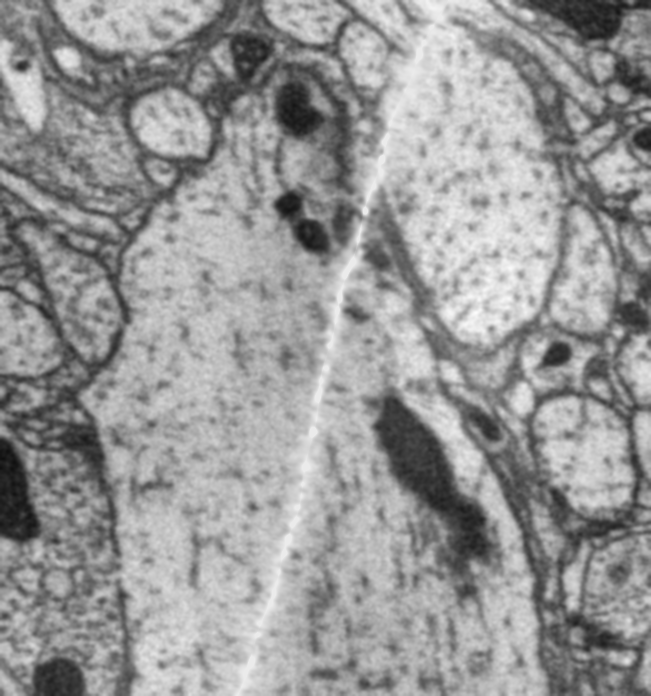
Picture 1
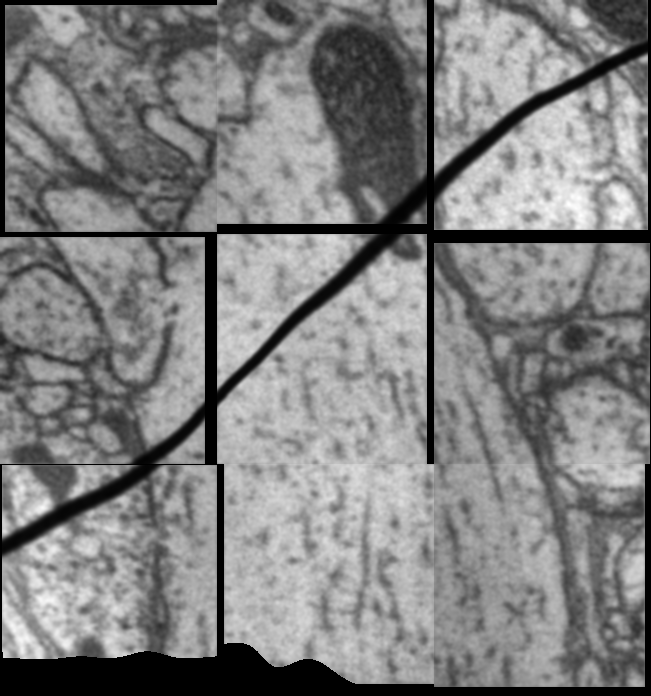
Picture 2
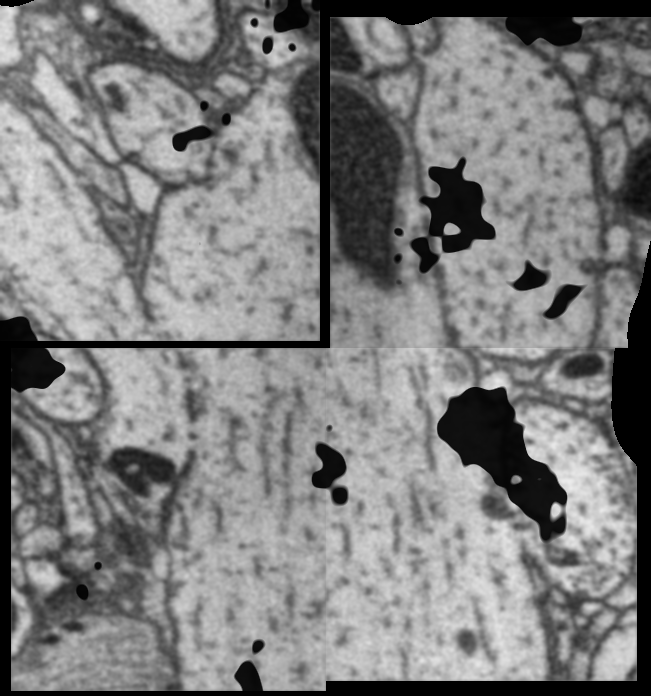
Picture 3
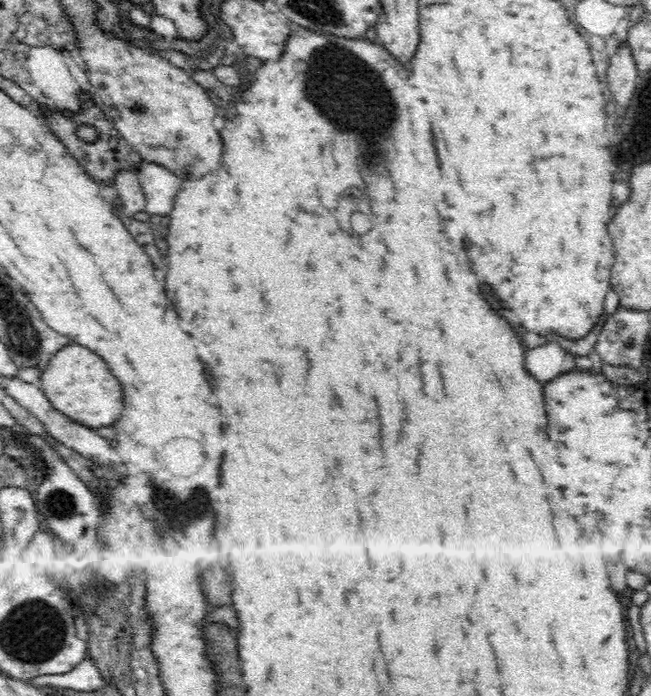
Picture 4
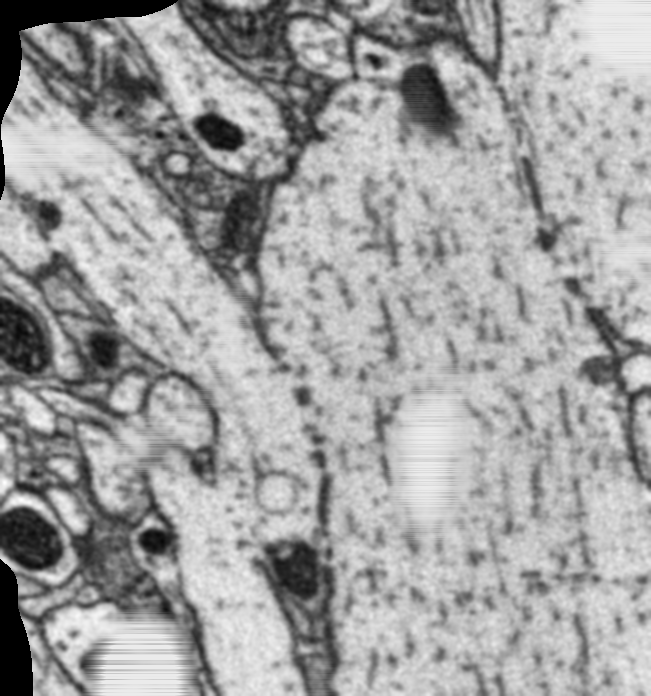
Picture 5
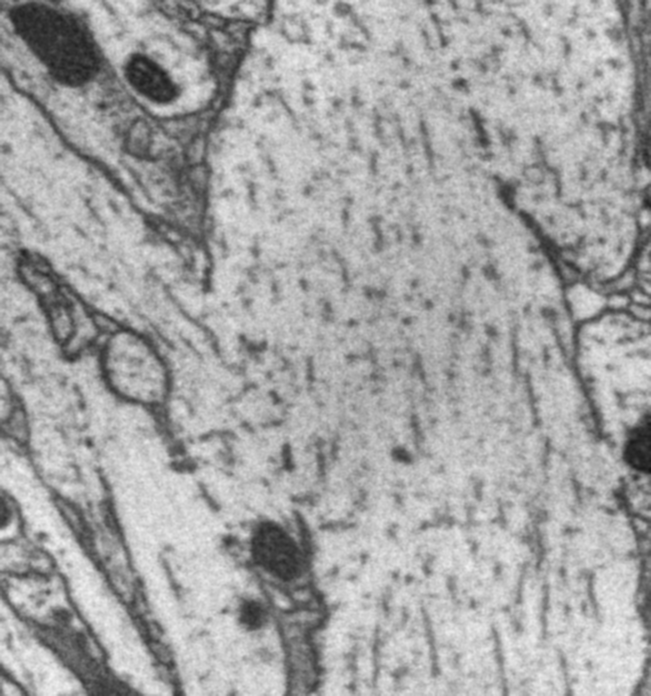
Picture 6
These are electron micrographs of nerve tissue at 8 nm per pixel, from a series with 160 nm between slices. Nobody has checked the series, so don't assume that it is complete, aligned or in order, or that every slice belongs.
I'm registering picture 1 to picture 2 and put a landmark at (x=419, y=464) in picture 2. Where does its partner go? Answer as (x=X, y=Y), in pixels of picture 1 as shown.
(x=404, y=501)

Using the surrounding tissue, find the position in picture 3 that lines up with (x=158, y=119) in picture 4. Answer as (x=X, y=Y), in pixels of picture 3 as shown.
(x=163, y=126)

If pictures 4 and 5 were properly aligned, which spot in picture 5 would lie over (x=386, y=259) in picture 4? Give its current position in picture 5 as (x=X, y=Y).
(x=453, y=275)

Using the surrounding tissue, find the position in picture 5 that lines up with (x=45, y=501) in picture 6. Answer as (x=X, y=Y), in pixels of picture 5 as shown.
(x=114, y=552)

